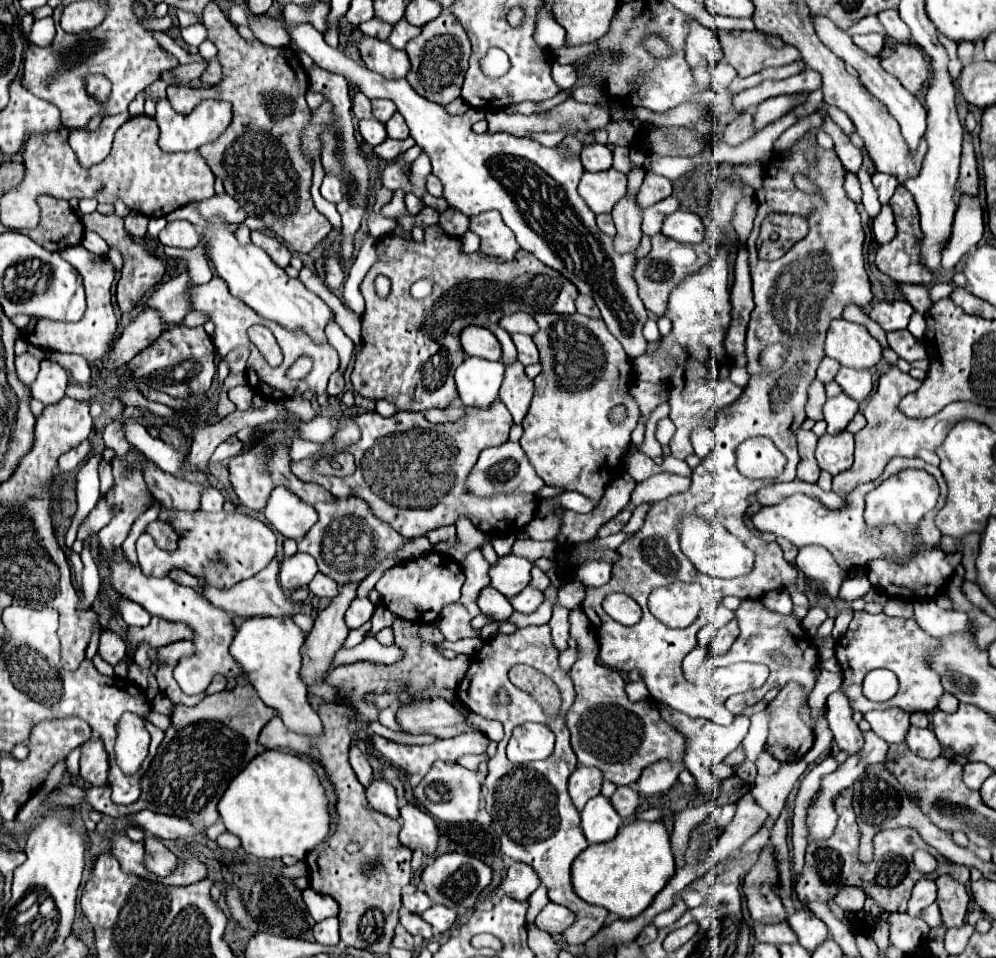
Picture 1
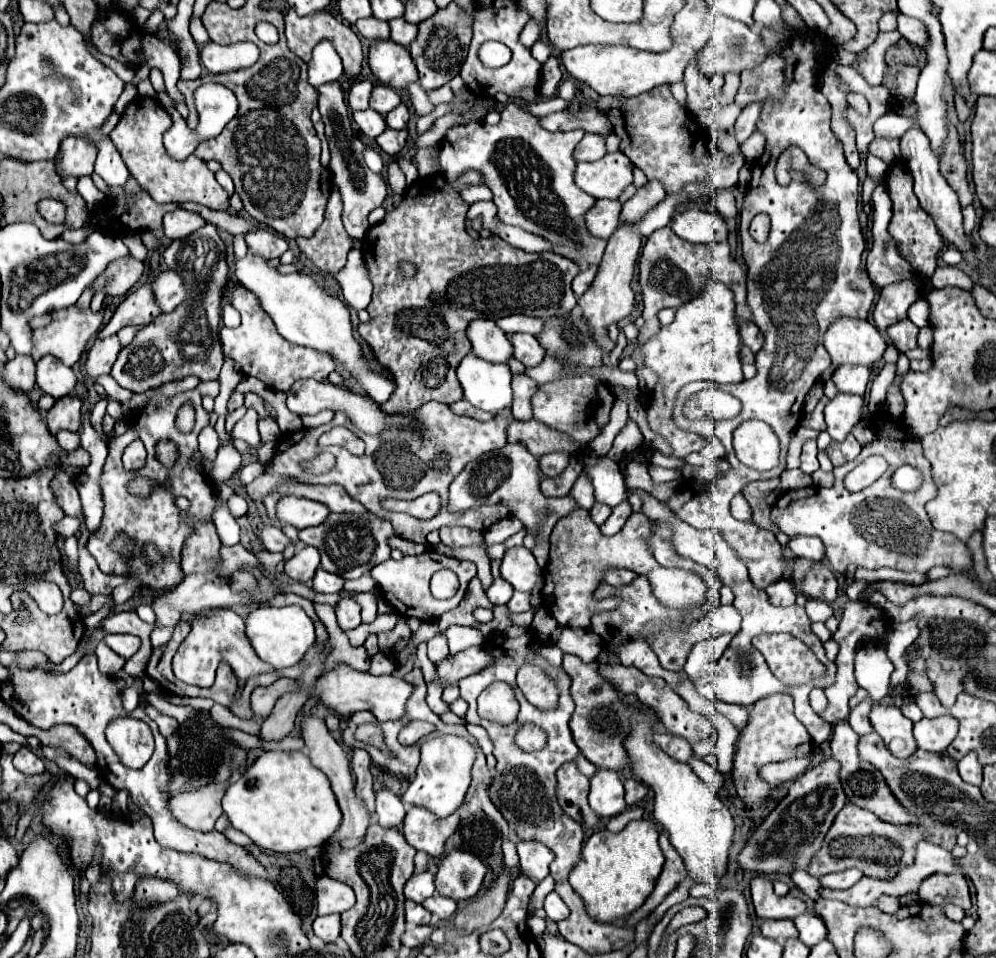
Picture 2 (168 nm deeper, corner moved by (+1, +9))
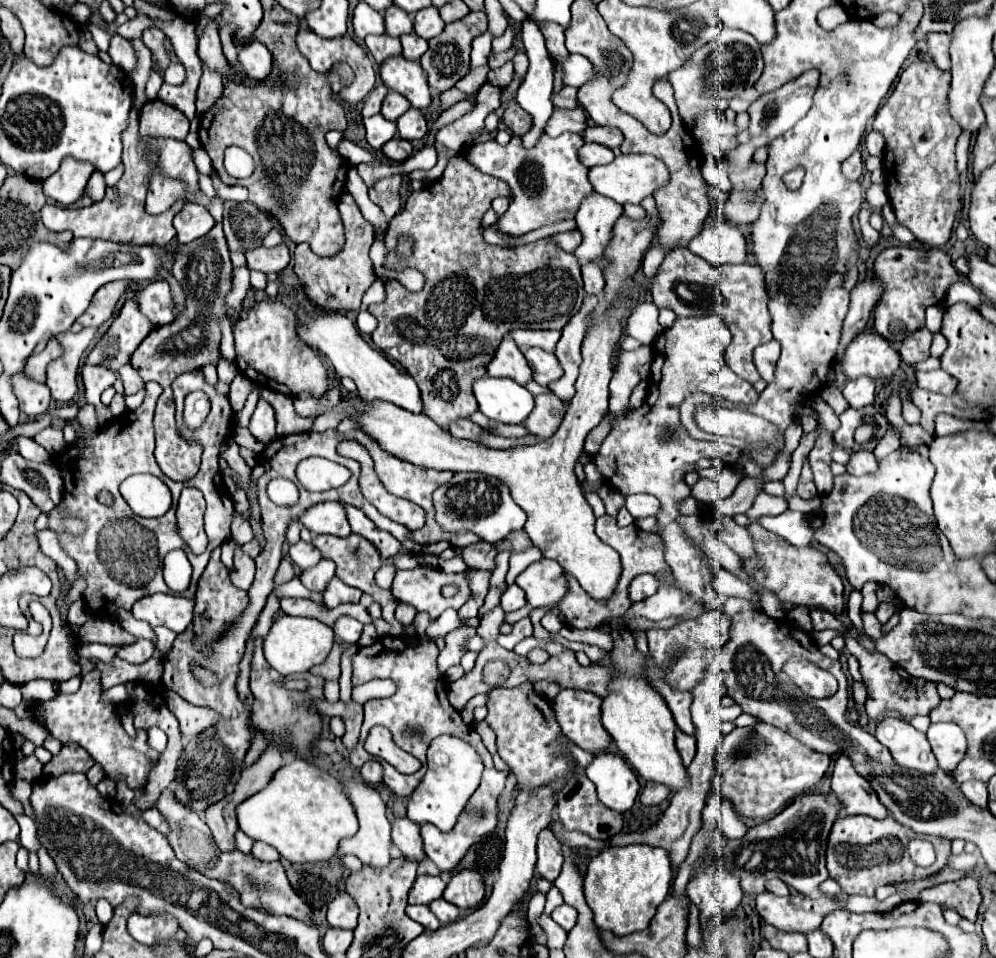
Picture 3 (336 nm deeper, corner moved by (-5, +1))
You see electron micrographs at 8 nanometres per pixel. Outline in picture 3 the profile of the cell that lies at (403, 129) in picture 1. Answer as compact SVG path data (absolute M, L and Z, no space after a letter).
M410 108L406 114L402 114L396 120L396 126L398 126L398 136L404 140L418 140L418 138L424 138L428 132L422 112L416 108Z

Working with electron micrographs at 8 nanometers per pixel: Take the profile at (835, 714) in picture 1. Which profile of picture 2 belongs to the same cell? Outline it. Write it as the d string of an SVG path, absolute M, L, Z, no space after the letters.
M840 720L834 726L830 748L832 748L832 758L836 762L840 762L840 782L842 782L842 788L844 788L848 800L854 802L854 804L858 804L858 806L862 806L862 808L866 808L866 810L870 810L870 812L874 812L880 820L886 820L886 822L892 822L892 824L916 824L916 818L912 818L898 804L898 800L892 796L892 792L886 786L882 774L874 766L870 766L870 764L866 764L866 762L862 762L858 758L856 744L858 744L858 734L850 728L848 722Z

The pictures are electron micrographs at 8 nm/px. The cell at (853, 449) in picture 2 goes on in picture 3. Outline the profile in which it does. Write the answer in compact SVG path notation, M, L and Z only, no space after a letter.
M854 452L850 456L850 462L846 464L848 472L854 474L854 476L862 476L862 474L868 474L868 472L874 472L878 466L876 466L876 458L872 452Z

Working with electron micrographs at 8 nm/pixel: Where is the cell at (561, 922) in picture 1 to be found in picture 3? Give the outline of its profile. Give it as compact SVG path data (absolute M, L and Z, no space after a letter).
M562 904L562 906L558 906L558 908L552 912L552 920L554 920L556 924L560 924L566 932L572 930L572 926L576 924L576 918L578 918L576 910L574 910L572 906L568 906L568 904Z

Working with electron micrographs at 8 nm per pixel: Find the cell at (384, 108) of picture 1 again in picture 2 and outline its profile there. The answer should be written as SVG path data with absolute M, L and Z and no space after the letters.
M376 84L372 90L372 98L370 98L370 108L380 112L380 114L388 114L392 108L396 108L400 104L400 94L384 84Z

